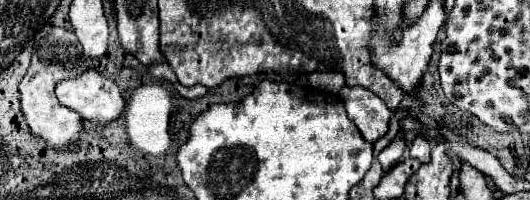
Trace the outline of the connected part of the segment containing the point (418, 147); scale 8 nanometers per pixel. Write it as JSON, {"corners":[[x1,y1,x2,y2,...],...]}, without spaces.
{"corners":[[419,136,419,138,415,138,415,140,411,142,409,154,411,154,411,158,417,158,421,164,425,164,425,162,429,162,431,146,429,146,429,142,427,142,423,136]]}

